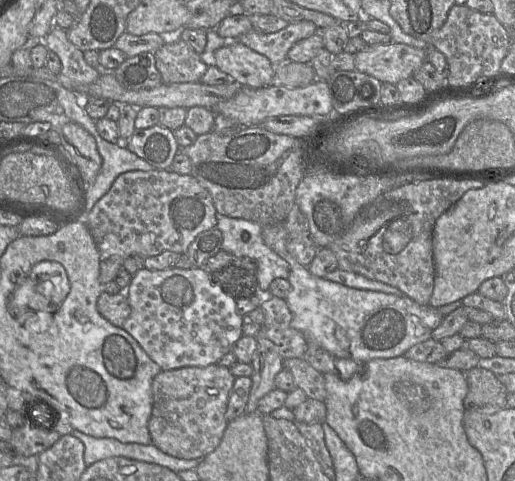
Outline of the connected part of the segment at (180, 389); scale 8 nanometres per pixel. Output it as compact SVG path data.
M218 364L158 373L152 381L153 408L148 422L152 444L179 459L203 459L213 452L228 424L226 410L235 379L229 368Z

